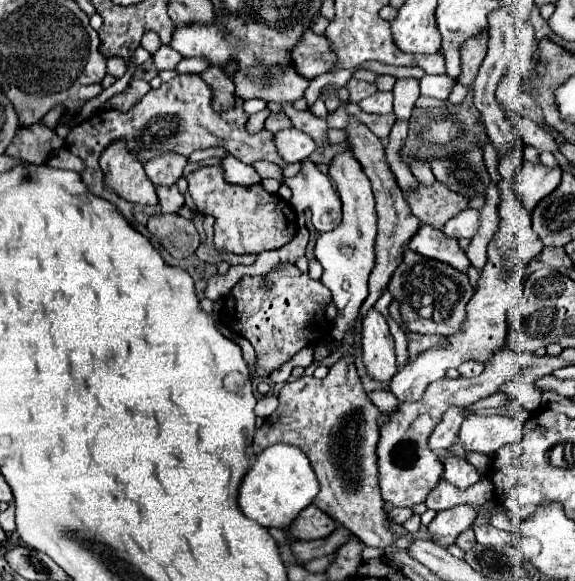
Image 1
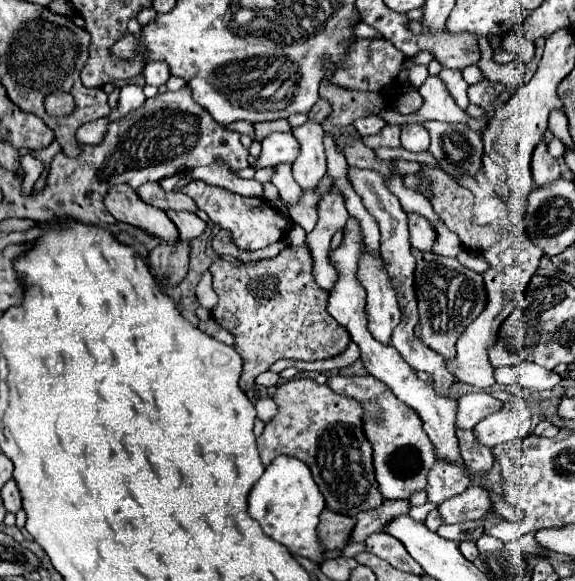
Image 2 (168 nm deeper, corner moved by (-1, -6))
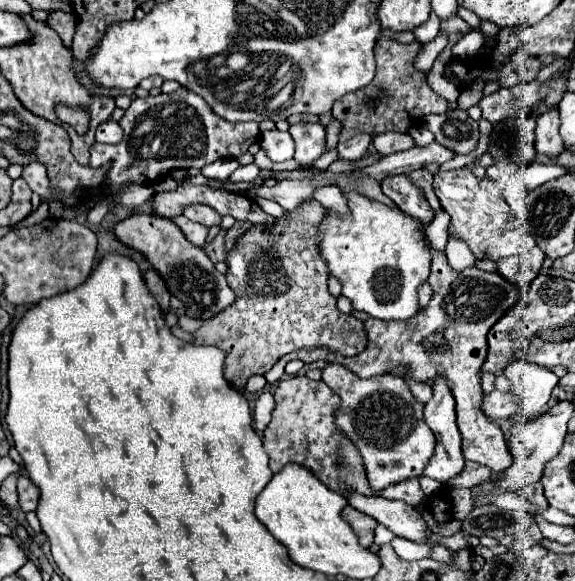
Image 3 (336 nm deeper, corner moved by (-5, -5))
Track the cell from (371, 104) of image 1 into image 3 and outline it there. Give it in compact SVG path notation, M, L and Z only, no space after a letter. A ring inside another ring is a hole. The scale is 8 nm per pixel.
M359 133L359 135L347 139L345 143L339 143L339 145L337 145L339 159L345 159L345 161L359 161L359 159L367 153L367 147L369 147L371 139L373 139L373 135Z

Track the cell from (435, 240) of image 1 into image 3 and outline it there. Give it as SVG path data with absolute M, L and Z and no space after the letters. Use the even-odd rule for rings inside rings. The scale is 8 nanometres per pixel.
M395 175L395 177L387 177L381 183L383 193L395 201L395 205L411 215L413 219L417 219L419 223L431 223L433 221L433 209L429 207L425 195L421 189L417 189L415 185L409 183L407 175Z

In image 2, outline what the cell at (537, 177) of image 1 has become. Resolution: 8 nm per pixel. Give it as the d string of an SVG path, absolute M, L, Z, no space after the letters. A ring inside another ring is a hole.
M545 138L537 144L537 148L533 150L533 162L531 162L531 170L533 170L533 180L535 180L535 188L543 188L545 184L551 184L551 180L559 178L559 162L557 158L553 158L547 152L547 142Z

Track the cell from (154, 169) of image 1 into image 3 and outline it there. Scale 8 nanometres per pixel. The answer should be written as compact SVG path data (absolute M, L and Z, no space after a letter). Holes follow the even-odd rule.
M199 203L187 205L187 207L183 209L183 215L189 217L191 221L197 221L197 223L201 223L201 225L207 225L207 227L219 225L219 221L221 221L221 215L219 215L215 209L207 207L207 205L199 205Z

